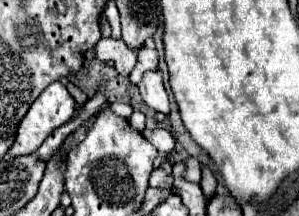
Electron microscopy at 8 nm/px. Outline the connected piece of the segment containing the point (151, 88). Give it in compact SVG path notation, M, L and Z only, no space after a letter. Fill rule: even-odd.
M155 70L155 72L147 72L147 76L143 76L143 80L139 82L139 90L141 90L141 98L143 102L161 112L161 114L169 114L169 98L167 98L167 92L163 88L163 80L161 80L161 72Z

